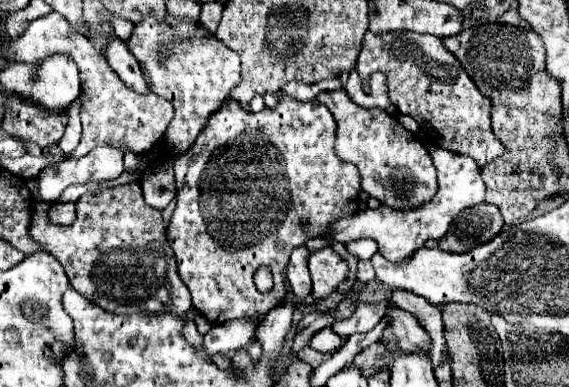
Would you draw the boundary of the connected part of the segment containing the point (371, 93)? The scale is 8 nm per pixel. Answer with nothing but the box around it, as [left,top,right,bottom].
[345,69,395,115]

